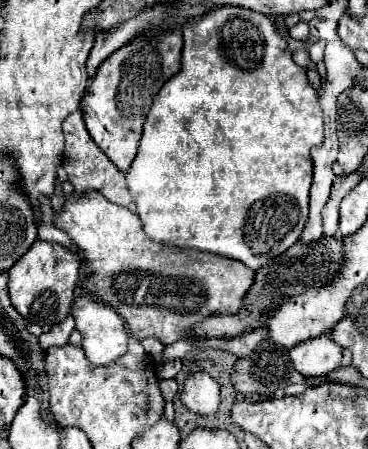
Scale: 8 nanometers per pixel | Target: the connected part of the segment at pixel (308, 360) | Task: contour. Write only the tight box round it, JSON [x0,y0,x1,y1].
[289,334,341,378]

